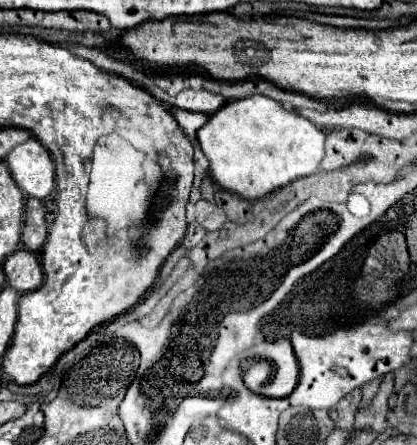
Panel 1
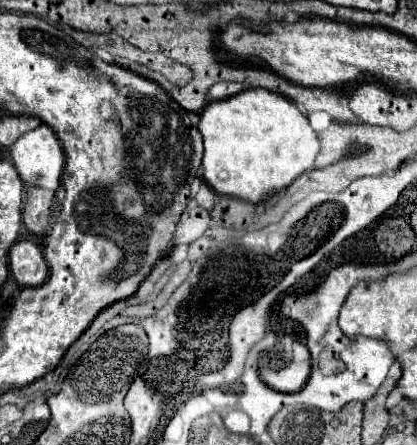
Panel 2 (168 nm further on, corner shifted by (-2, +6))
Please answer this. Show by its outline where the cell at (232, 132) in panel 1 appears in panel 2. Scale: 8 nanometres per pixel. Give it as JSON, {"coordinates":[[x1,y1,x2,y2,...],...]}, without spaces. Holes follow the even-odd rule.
{"coordinates":[[249,88,241,94,211,102,201,110,199,132,203,136,205,152,203,152,203,178,205,182,217,192,233,198,243,198,247,202,261,202,263,196,287,188,297,176,313,168,315,156,319,152,319,136,311,128,305,114,297,110,297,106,283,96,263,90,263,88]]}

